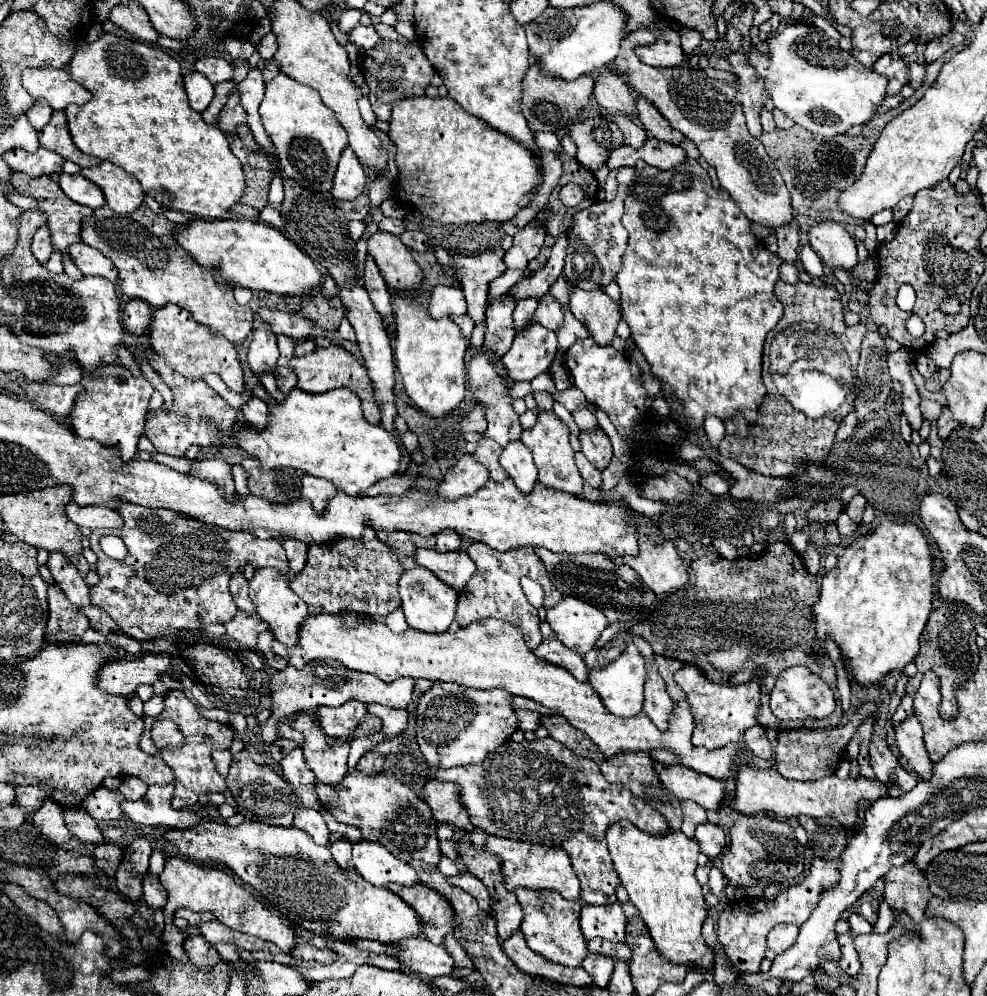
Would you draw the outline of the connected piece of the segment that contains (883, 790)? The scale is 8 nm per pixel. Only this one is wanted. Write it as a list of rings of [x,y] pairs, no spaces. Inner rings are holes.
[[[740,766],[736,776],[736,796],[734,808],[742,814],[758,814],[758,812],[772,812],[780,818],[836,818],[844,828],[854,828],[858,824],[858,802],[868,800],[876,802],[878,798],[888,796],[888,786],[880,780],[870,778],[846,778],[840,780],[838,776],[828,776],[814,782],[794,782],[786,780],[774,768],[756,768],[756,766]]]

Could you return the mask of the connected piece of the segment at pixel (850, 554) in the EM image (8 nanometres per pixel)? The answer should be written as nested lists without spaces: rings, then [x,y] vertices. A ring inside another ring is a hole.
[[[882,520],[882,524],[870,534],[858,536],[850,546],[844,548],[838,564],[822,578],[820,600],[814,606],[818,634],[814,652],[826,652],[822,648],[822,640],[824,634],[830,634],[836,640],[840,652],[846,654],[850,670],[860,684],[878,684],[890,670],[904,670],[904,666],[910,664],[920,652],[920,636],[932,612],[932,564],[932,546],[922,530],[912,522],[896,524],[894,520]]]

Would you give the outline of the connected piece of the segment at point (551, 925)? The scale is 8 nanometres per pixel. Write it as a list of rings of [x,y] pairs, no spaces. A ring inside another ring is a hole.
[[[518,888],[516,896],[524,908],[520,930],[528,946],[552,962],[558,962],[564,966],[580,966],[588,952],[588,944],[582,938],[580,924],[578,924],[582,904],[578,900],[562,898],[556,890],[540,890],[534,894],[534,890]]]

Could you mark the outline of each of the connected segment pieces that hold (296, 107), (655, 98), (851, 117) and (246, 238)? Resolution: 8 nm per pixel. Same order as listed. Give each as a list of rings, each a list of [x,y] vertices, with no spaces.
[[[278,72],[266,84],[260,118],[278,152],[284,176],[296,180],[304,188],[314,188],[316,192],[330,190],[340,152],[348,146],[348,136],[342,124],[338,124],[334,112],[320,100],[318,92]]]
[[[640,28],[622,42],[622,52],[614,60],[614,70],[628,76],[630,88],[646,96],[670,120],[672,128],[690,138],[710,166],[716,168],[720,186],[730,192],[740,210],[758,224],[776,228],[792,218],[790,194],[778,170],[774,170],[762,142],[750,136],[742,106],[736,100],[736,88],[730,82],[714,80],[700,68],[688,68],[688,64],[674,68],[654,68],[640,62],[636,46],[654,44],[656,36],[648,28]]]
[[[788,24],[778,36],[766,38],[768,52],[752,48],[748,62],[764,84],[774,106],[804,130],[818,136],[844,134],[850,126],[866,124],[886,98],[886,76],[864,68],[824,30],[812,24]]]
[[[192,220],[186,226],[178,226],[178,244],[186,248],[204,264],[204,268],[220,268],[220,280],[240,284],[250,290],[266,290],[284,296],[310,294],[322,282],[322,274],[316,264],[298,250],[288,238],[284,238],[272,226],[252,220]]]

